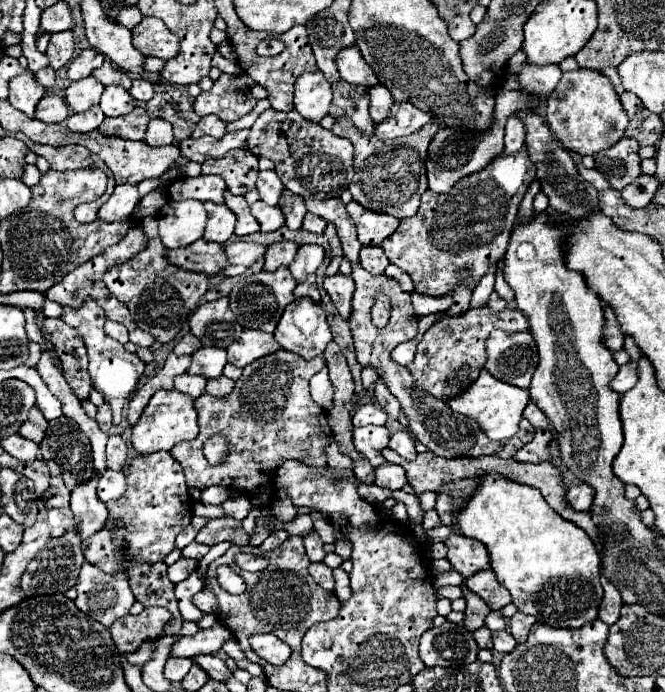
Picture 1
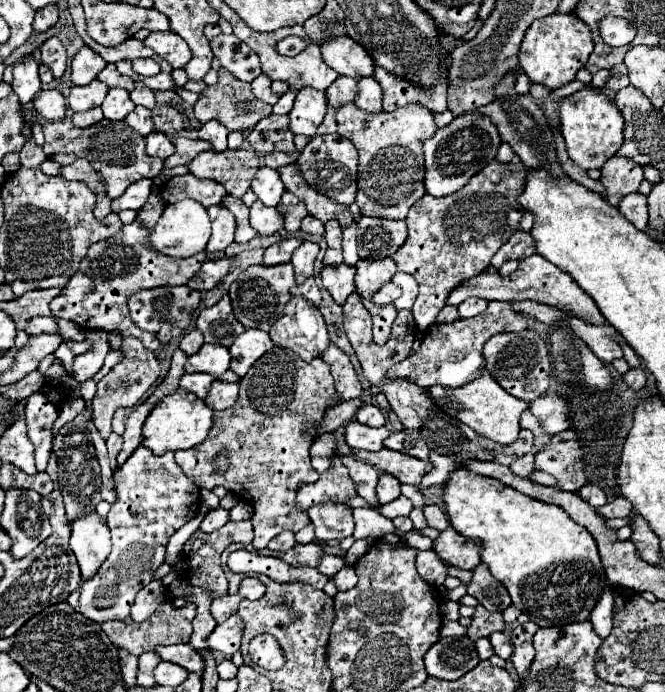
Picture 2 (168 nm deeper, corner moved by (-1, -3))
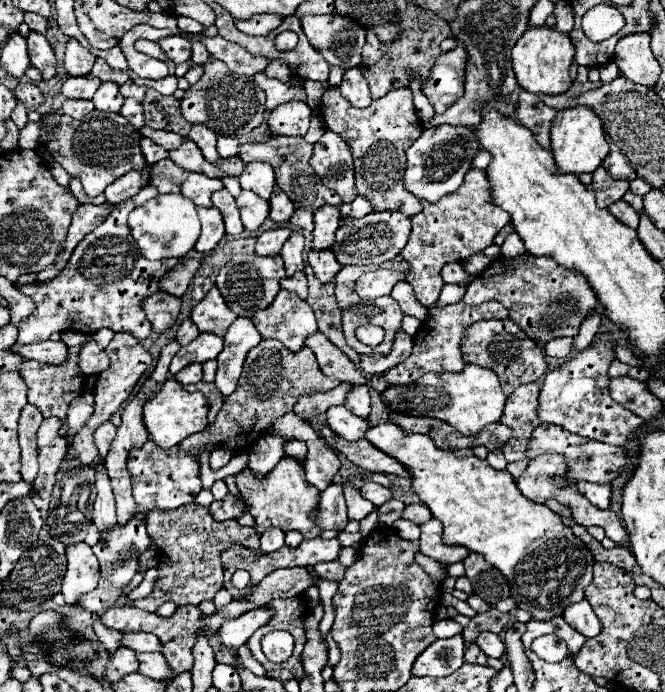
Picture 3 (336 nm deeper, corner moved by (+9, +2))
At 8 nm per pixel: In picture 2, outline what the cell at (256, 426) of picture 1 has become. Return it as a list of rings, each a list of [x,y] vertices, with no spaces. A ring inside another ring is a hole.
[[[274,347],[272,351],[264,353],[250,371],[240,379],[240,393],[236,403],[230,409],[214,411],[212,429],[208,437],[186,451],[176,451],[176,463],[182,467],[182,471],[200,487],[200,489],[214,489],[216,485],[226,487],[236,499],[248,501],[254,509],[252,525],[254,525],[254,539],[252,547],[256,551],[266,549],[268,541],[276,537],[282,531],[300,531],[304,525],[308,525],[308,515],[302,509],[296,509],[294,497],[300,483],[316,481],[318,471],[310,465],[310,445],[314,443],[314,437],[306,431],[308,425],[318,427],[322,423],[324,411],[328,407],[328,401],[340,401],[340,395],[334,393],[330,367],[320,359],[312,359],[310,363],[302,361],[294,351],[288,351],[284,347]],[[220,449],[228,449],[230,453],[230,467],[224,475],[216,475],[212,469],[212,459]]]

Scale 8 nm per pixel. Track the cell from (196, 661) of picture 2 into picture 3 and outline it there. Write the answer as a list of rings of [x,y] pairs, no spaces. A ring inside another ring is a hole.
[[[128,632],[122,636],[122,646],[132,648],[134,652],[160,652],[158,638],[146,632]]]

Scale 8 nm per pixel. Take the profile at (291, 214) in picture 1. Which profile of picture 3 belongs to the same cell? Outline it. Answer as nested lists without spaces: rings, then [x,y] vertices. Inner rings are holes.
[[[274,186],[274,192],[270,196],[270,218],[274,222],[288,222],[292,214],[294,214],[294,204],[278,186]]]

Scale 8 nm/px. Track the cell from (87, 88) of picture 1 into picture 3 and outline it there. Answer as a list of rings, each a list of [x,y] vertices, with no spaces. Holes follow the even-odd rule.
[[[82,76],[82,78],[68,78],[62,86],[62,94],[66,98],[92,98],[94,92],[98,90],[102,82],[96,78],[88,78],[88,76]]]

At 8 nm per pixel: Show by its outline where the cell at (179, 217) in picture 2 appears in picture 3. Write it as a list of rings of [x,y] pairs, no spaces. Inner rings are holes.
[[[158,194],[146,204],[134,208],[128,216],[128,228],[142,256],[148,260],[184,258],[194,248],[200,236],[200,220],[196,214],[196,204],[182,194]]]

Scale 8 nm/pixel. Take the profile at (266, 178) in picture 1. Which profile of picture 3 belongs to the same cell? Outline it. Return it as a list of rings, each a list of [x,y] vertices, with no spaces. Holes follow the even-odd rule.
[[[248,162],[240,174],[240,186],[244,190],[252,190],[262,198],[270,198],[272,188],[276,184],[274,180],[274,170],[266,162]]]

